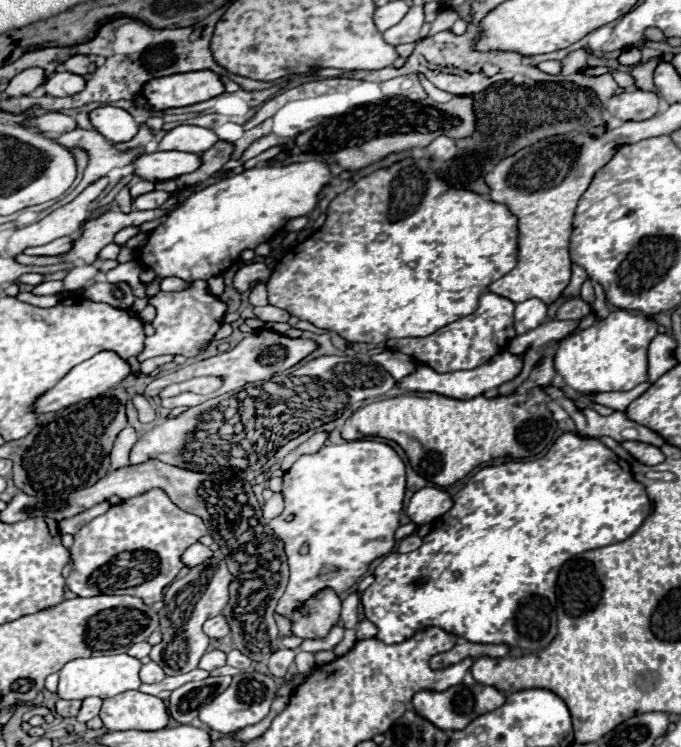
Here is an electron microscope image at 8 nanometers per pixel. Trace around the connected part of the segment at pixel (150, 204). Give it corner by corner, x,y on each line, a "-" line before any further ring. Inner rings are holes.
152,191
152,193
146,193
146,195
140,195
136,201
134,201
134,207
136,209
158,209
162,207
166,201
168,201
170,193
166,191

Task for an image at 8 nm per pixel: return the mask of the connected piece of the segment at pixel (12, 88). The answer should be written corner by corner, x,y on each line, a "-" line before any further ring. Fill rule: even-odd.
32,67
32,69
26,69
22,73
18,73
10,85
6,87
4,95
6,97
22,97
22,95
30,95
32,91
36,91
40,85
44,85
46,81
46,75
44,75
44,69
40,67

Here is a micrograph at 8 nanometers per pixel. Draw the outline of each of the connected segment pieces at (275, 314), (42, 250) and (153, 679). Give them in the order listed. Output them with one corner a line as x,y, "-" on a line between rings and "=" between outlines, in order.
266,305
266,307
254,307
254,315
264,321
264,323
270,323
270,321
278,321
278,323
288,323
290,321
290,315
284,311
284,309
278,309
274,305
=
65,236
42,246
27,248
24,253
31,256
56,256
68,252
72,247
72,242
71,238
=
154,661
142,665
142,669
140,669
140,679
142,679
142,683
160,683
164,677
166,677
164,671
162,671

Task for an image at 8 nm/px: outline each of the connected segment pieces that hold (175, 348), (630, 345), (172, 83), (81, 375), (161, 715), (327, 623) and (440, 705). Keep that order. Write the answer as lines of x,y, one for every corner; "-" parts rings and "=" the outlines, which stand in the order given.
194,281
182,291
158,291
154,297
148,297
148,303
156,309
156,317
152,321
156,333
146,337
146,347
140,353
138,363
158,355
184,355
186,359
196,357
212,343
226,315
226,303
210,293
206,281
=
612,311
604,321
596,321
592,327
584,329
578,335
572,335
560,341
554,357
554,367
558,375
564,377
566,385
576,393
598,393
598,391
630,391
632,387
644,383
648,379
648,345
658,335
658,323
642,313
630,311
=
208,69
194,73
178,73
172,77
160,77
156,81
148,81
148,85
144,87
148,105
156,111
194,105
218,97
222,93
224,93
224,83
220,75
=
100,351
100,353
94,355
92,359
82,361
82,363
76,365
72,371
68,371
64,379
60,379
52,389
48,389
44,395
40,395
40,397
34,401
32,409
34,409
34,413
38,413
38,415
40,415
40,413
56,413
56,411
60,411
60,409
64,409
64,407
68,407
68,405
74,405
74,403
78,403
78,401
82,401
82,399
100,397
104,391
108,391
110,387
118,385
118,383
120,383
124,377
128,377
128,375
130,375
130,367
128,367
128,363
126,363
124,359
116,357
116,353
112,353
112,351
=
128,691
104,699
100,719
108,731
160,731
168,727
170,715
160,697
=
324,589
312,597
302,611
292,617
292,631
300,639
324,639
332,627
340,623
340,597
332,589
=
454,685
454,687
448,687
442,693
416,693
416,697
412,699
414,711
420,717
424,717
426,721
432,721
432,725
436,725
438,729
444,729
444,731
464,729
478,715
484,715
484,713
498,709
502,703
504,703
502,693
496,691
494,687
488,687
488,685
472,685
472,687

